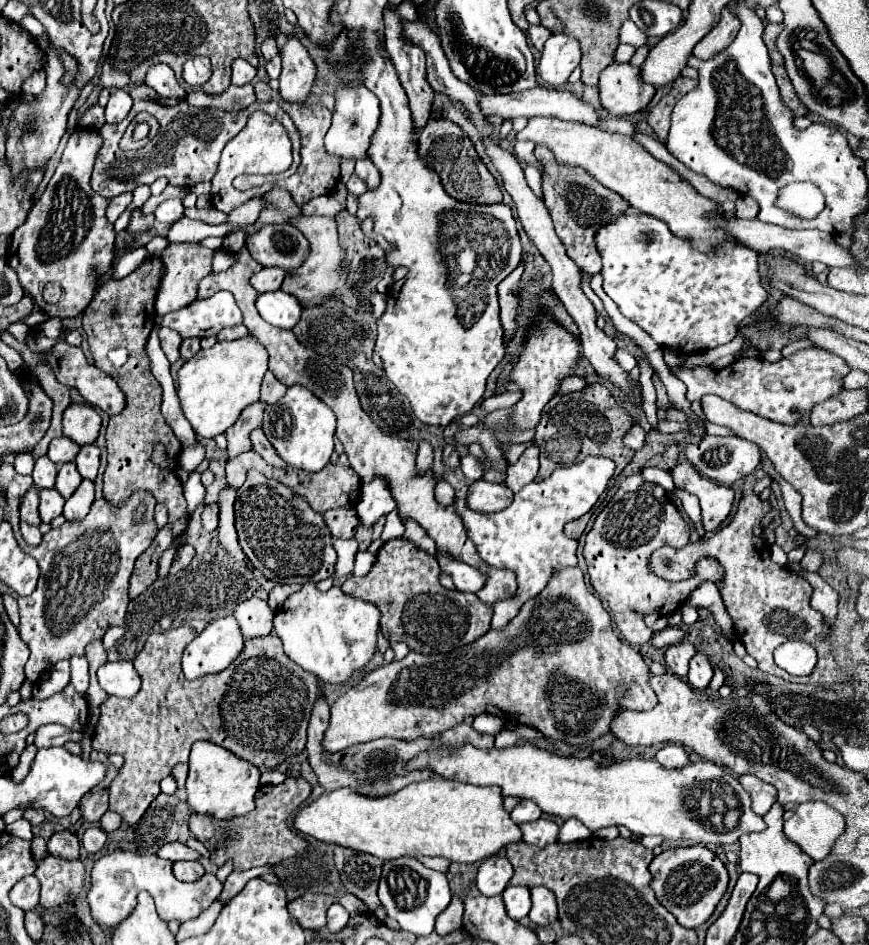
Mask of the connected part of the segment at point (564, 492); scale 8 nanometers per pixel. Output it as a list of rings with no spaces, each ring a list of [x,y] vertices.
[[[587,456],[583,462],[573,466],[561,466],[543,482],[531,482],[521,492],[515,494],[511,506],[501,512],[481,514],[467,508],[463,498],[455,498],[455,512],[461,516],[471,540],[477,546],[479,556],[495,568],[511,570],[517,576],[517,594],[513,600],[495,604],[491,628],[499,630],[509,624],[509,620],[519,612],[523,602],[535,598],[547,582],[553,578],[555,570],[577,566],[577,540],[563,534],[563,526],[571,520],[587,514],[601,492],[607,488],[615,470],[615,462],[603,456]]]

